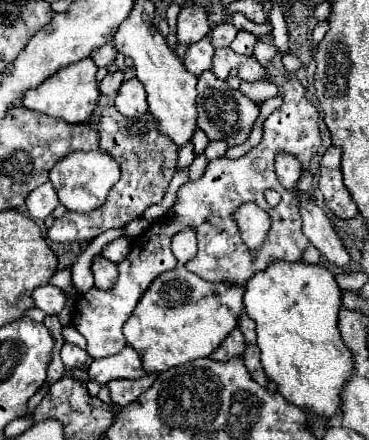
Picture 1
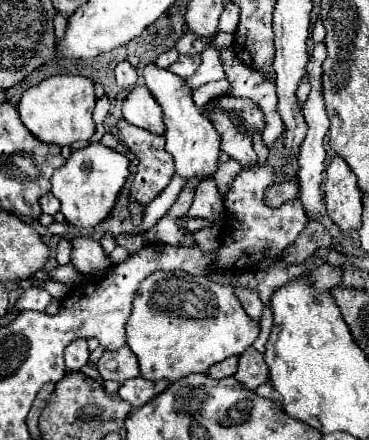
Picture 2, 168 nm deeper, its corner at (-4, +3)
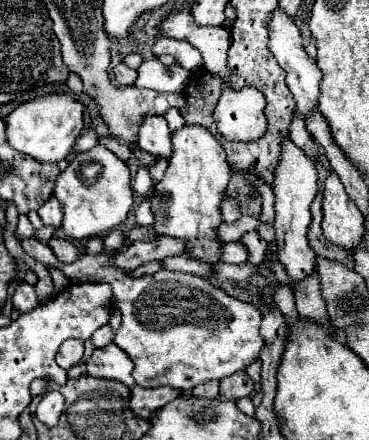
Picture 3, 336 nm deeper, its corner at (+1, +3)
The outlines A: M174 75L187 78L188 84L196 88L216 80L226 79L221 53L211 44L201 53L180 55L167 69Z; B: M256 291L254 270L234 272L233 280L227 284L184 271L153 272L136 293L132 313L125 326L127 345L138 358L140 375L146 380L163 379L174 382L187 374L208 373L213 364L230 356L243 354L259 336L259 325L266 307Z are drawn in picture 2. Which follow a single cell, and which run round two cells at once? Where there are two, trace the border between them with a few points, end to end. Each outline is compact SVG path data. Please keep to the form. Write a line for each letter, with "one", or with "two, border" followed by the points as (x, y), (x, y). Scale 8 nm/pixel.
A: two, border (201, 53), (199, 65), (187, 79)
B: two, border (255, 292), (246, 288), (238, 288), (236, 292), (243, 309), (258, 325)

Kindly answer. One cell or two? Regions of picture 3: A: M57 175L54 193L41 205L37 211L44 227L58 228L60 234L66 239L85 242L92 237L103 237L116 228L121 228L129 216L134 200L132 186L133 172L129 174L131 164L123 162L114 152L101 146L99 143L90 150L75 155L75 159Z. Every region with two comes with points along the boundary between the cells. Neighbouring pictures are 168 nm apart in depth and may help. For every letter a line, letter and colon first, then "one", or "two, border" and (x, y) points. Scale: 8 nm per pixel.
A: two, border (54, 194), (62, 212), (59, 229)

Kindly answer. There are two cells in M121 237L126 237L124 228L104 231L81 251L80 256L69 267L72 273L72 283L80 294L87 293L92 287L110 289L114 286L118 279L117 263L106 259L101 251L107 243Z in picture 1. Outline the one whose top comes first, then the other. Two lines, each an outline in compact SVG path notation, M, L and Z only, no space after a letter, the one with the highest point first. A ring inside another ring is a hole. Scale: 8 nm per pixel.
M124 228L104 231L101 235L96 236L88 247L81 251L80 256L69 267L72 273L72 283L80 294L87 293L90 288L95 287L91 271L91 264L94 257L101 254L103 247L107 243L111 243L121 237L126 237Z
M102 254L96 255L91 264L92 276L95 287L110 289L118 279L117 263L106 259Z

